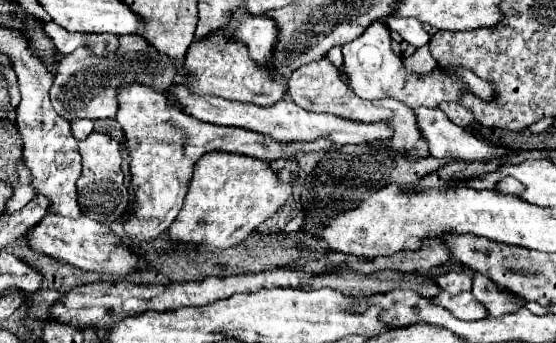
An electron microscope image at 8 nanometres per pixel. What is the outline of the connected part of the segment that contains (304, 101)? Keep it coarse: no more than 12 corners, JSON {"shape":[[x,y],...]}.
{"shape":[[328,59],[298,67],[288,95],[302,109],[366,123],[392,121],[386,143],[426,157],[416,115],[400,101],[366,101]]}

